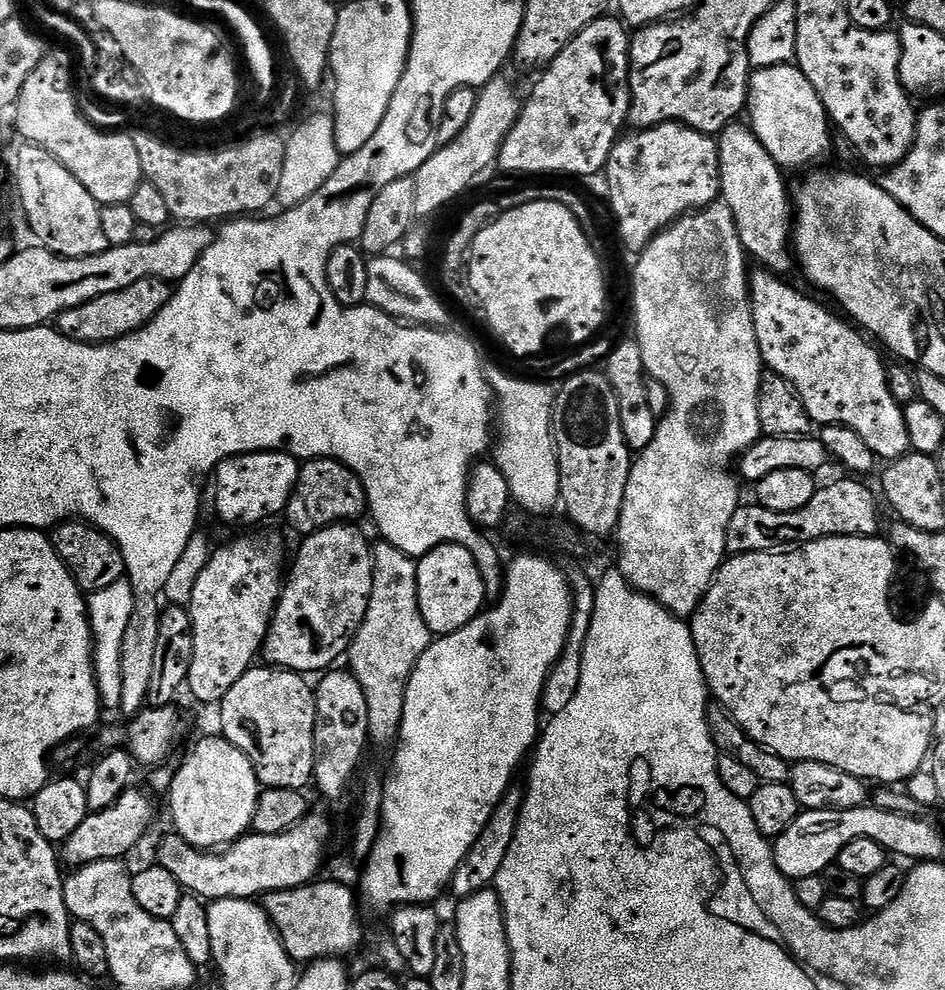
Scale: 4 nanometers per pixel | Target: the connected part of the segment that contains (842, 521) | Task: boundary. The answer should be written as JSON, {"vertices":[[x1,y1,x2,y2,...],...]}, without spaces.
{"vertices":[[844,478,848,480,836,480,833,484,817,487,814,498,802,510,797,512,775,512,766,510,759,502,745,503,730,518,730,526,726,530,726,546,728,556,741,556,751,552,774,552,787,549,789,546,809,544,815,540,821,540,827,536,875,536,880,528,880,504,876,496,863,484,860,478]]}

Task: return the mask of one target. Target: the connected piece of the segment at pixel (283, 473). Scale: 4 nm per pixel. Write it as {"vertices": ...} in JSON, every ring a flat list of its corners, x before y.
{"vertices":[[283,450,232,456,215,470,216,512,228,524,260,524,285,511,300,477,301,461]]}

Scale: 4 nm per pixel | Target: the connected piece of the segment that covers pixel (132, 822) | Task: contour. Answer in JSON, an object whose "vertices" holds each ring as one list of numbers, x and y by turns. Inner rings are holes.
{"vertices":[[123,792,114,806,88,815,86,822,82,822,82,826,78,826,78,830,74,830,74,834,70,834,70,838,64,841,63,863,72,864,71,867,77,869,99,860,119,860,127,857,127,852,147,834,148,827,152,824,152,804,148,801,149,793,144,792]]}

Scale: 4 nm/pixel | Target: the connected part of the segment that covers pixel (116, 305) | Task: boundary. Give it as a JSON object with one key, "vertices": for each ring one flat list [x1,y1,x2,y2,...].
{"vertices":[[143,280,134,282,134,286,126,286,126,290,114,290,114,294,102,294,102,298,94,298,82,306,74,306,62,314,58,314,54,321,57,332,61,332,66,338,77,340,79,344,109,344,111,340,118,340,123,336,129,336,140,328,145,328,162,308,168,304,173,289,167,280]]}

